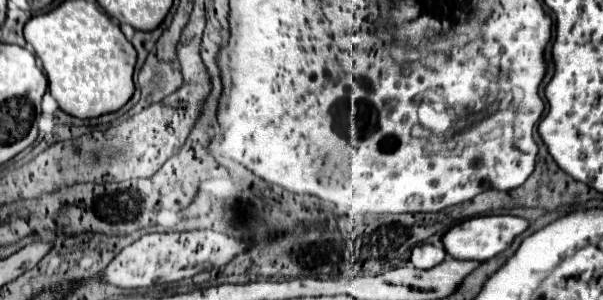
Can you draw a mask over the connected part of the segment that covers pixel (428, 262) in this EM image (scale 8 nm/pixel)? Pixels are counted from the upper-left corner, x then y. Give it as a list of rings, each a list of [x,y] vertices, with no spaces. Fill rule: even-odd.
[[[422,243],[422,245],[416,245],[416,247],[414,247],[410,261],[412,261],[414,267],[418,267],[418,269],[432,269],[432,267],[440,265],[440,263],[446,259],[446,255],[448,255],[448,253],[446,253],[442,247],[434,247],[434,245]]]

